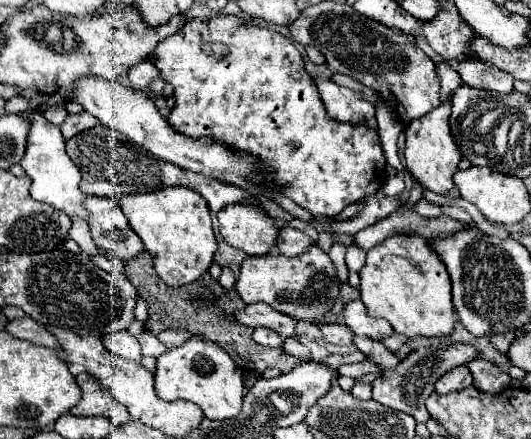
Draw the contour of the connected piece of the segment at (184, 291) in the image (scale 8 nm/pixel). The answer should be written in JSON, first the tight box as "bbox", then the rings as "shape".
{"bbox":[126,250,292,372],"shape":[[[142,250],[142,256],[134,256],[132,260],[126,262],[126,276],[130,276],[130,282],[136,288],[140,288],[140,296],[148,304],[148,320],[144,326],[150,334],[158,336],[160,332],[164,332],[168,328],[184,328],[184,330],[190,330],[190,334],[204,336],[206,340],[218,344],[224,352],[228,352],[232,356],[232,360],[242,370],[264,372],[266,368],[272,368],[272,366],[282,366],[286,370],[292,368],[292,366],[288,366],[290,356],[282,348],[262,348],[260,344],[254,344],[252,330],[246,326],[240,326],[236,320],[232,320],[234,310],[238,310],[244,304],[236,296],[234,288],[230,288],[230,290],[222,288],[218,284],[218,280],[214,280],[208,272],[202,274],[196,282],[190,282],[180,288],[170,288],[154,272],[152,256],[146,250]]]}

